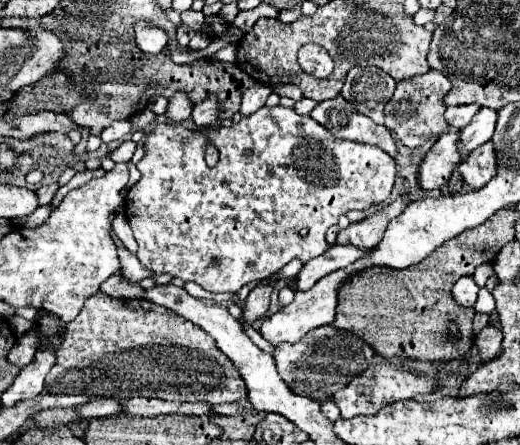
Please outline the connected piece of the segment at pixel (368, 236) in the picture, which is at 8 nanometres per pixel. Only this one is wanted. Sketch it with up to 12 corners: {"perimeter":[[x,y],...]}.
{"perimeter":[[401,195],[359,223],[351,223],[337,243],[373,249],[391,219],[411,199]]}

